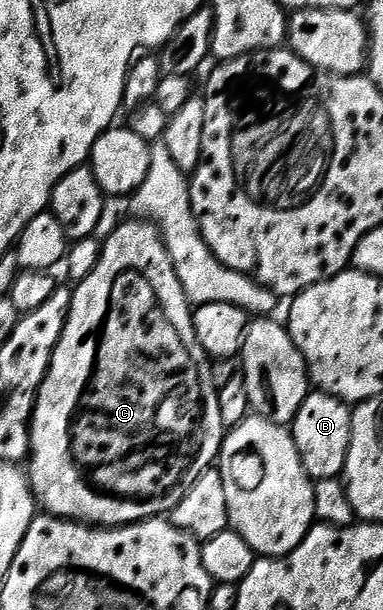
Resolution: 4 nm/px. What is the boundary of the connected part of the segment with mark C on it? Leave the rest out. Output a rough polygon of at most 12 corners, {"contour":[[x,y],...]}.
{"contour":[[158,228],[77,281],[30,423],[51,516],[165,517],[215,467]]}

